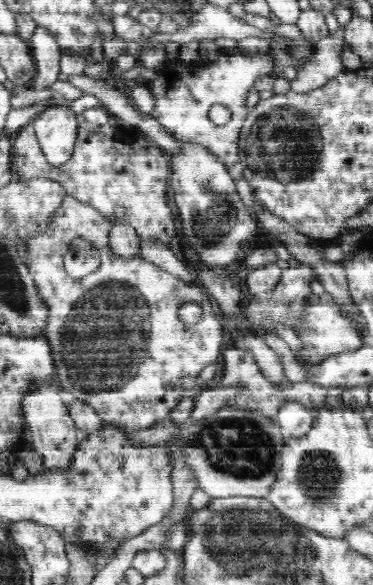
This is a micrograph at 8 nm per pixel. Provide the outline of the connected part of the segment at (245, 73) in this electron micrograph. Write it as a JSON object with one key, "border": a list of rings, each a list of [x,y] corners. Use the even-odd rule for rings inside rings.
{"border":[[[219,55],[207,66],[184,65],[172,58],[158,69],[158,76],[145,85],[150,93],[149,101],[154,103],[149,113],[168,133],[176,139],[200,142],[210,148],[227,165],[227,169],[239,168],[239,137],[241,125],[248,115],[246,106],[248,91],[256,83],[256,77],[272,73],[274,61],[270,57],[242,57],[242,55]],[[212,105],[224,105],[230,110],[231,118],[224,125],[216,125],[210,120],[208,111]]]}

